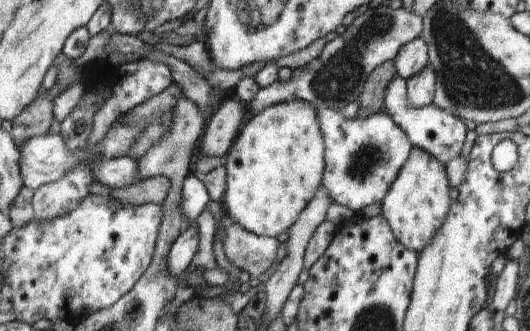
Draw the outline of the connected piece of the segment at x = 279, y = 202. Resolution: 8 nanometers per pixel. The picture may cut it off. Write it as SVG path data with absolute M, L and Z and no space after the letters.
M291 99L256 113L242 126L224 157L223 165L226 167L223 207L228 217L258 236L276 238L283 231L288 231L322 185L324 139L316 109L306 101Z

